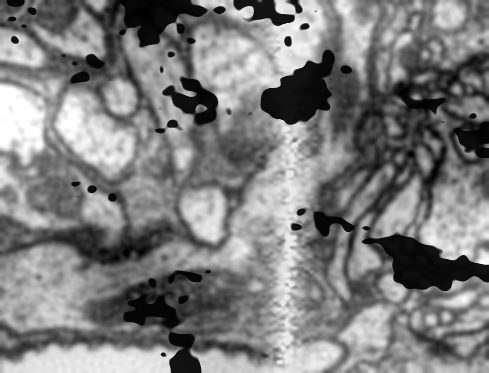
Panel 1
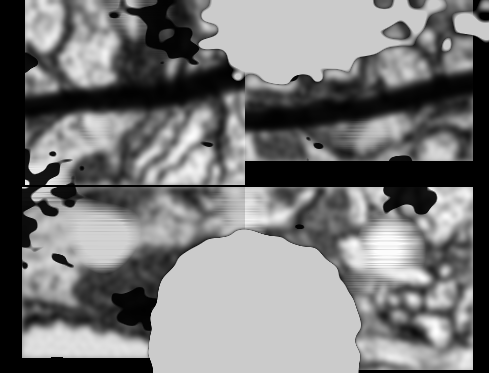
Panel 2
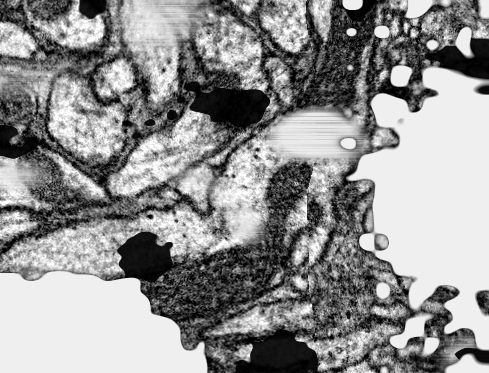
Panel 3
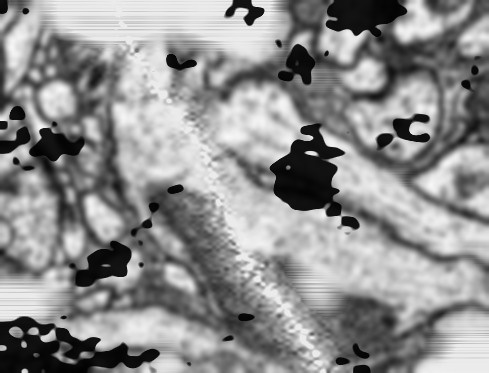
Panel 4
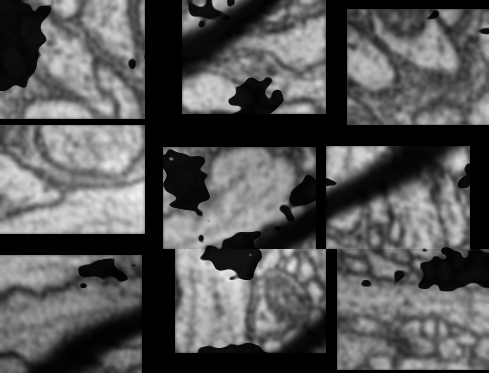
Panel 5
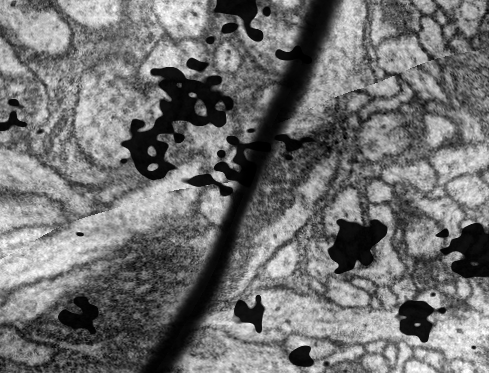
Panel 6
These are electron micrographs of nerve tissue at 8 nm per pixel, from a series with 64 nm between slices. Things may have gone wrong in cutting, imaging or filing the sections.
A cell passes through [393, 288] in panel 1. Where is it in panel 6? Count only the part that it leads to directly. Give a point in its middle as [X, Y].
[323, 257]

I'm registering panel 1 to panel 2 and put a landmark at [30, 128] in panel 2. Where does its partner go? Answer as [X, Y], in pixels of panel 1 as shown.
[247, 154]

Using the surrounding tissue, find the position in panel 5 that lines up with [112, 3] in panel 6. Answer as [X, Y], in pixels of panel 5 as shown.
[438, 36]

